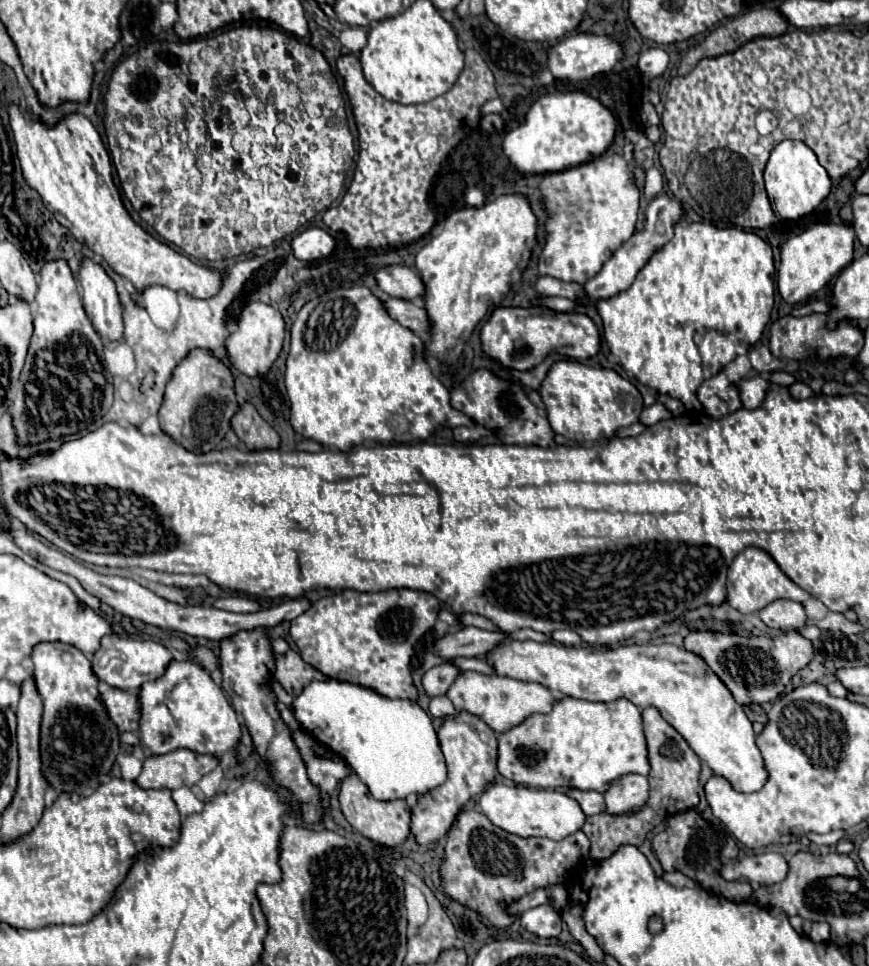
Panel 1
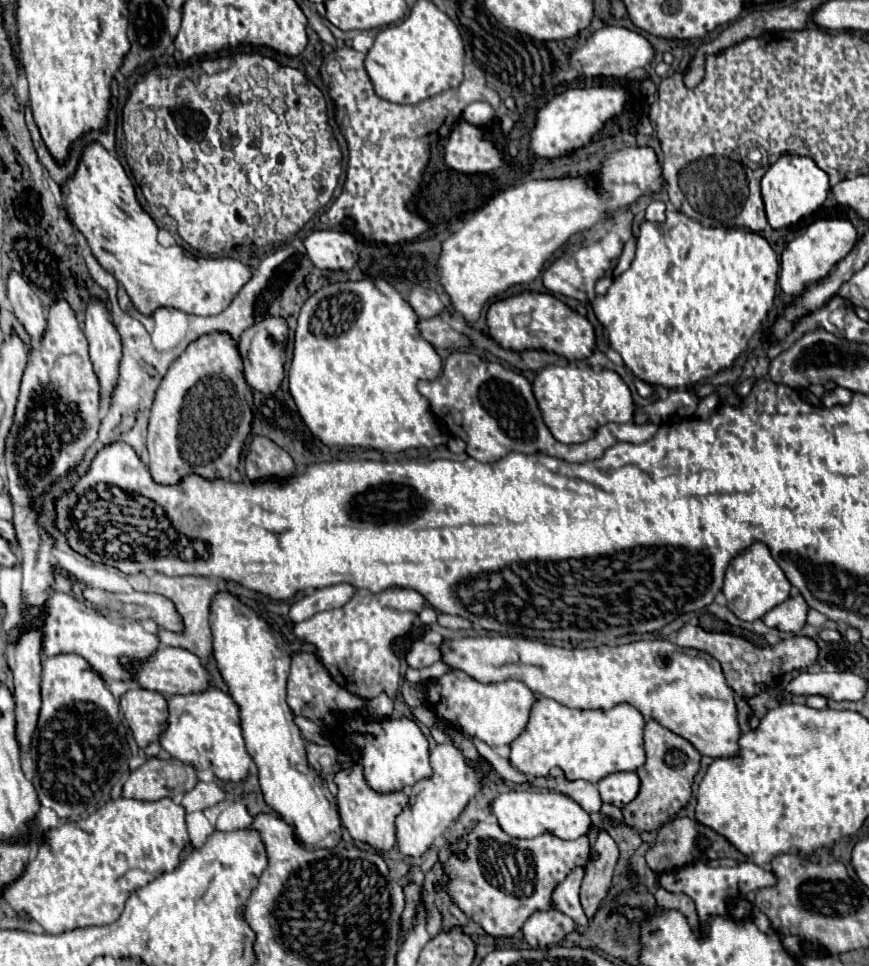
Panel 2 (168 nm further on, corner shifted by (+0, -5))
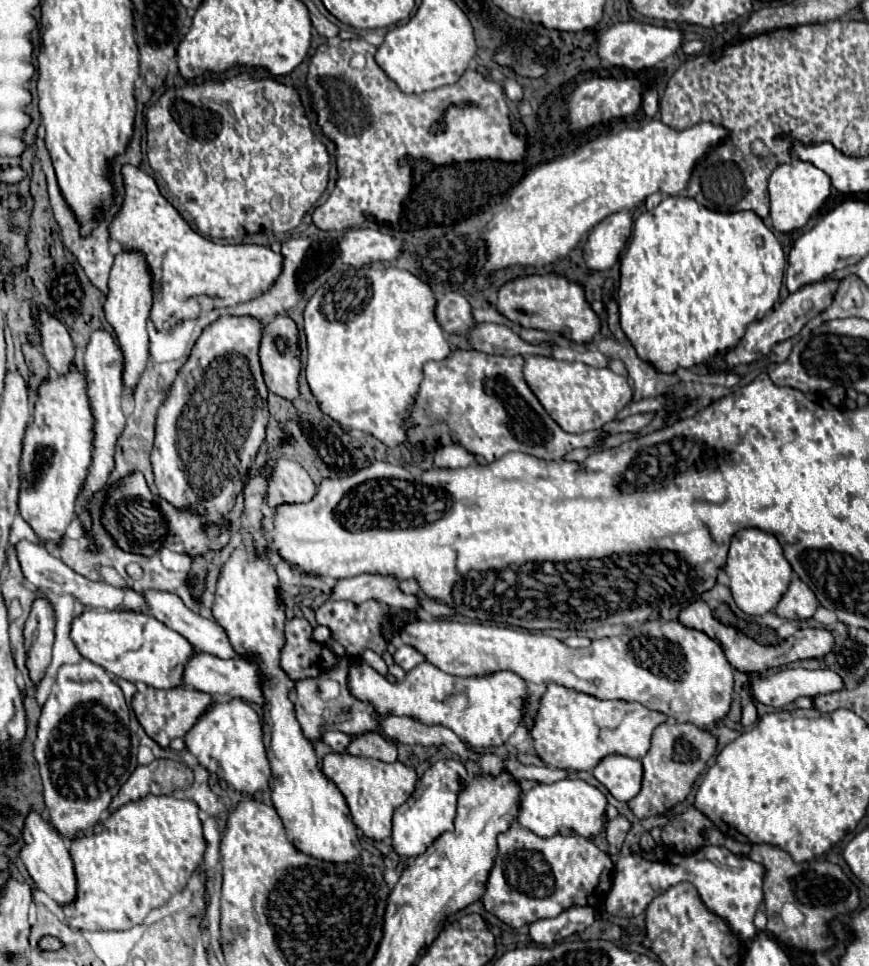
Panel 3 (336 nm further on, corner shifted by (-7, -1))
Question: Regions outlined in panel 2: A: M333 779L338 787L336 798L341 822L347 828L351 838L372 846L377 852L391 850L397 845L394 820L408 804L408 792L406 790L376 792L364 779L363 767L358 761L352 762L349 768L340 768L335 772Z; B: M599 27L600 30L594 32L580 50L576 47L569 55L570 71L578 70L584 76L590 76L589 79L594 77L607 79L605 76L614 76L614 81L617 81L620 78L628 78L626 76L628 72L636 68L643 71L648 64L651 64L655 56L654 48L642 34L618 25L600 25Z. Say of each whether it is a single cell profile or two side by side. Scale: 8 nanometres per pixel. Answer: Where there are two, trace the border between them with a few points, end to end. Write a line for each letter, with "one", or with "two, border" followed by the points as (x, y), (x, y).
A: one
B: one

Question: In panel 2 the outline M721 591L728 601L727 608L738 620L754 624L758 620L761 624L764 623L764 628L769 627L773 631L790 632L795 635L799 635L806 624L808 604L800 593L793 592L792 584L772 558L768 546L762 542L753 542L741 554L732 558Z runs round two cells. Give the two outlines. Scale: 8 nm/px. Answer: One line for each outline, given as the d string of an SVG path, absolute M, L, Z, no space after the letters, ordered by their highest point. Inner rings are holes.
M757 541L732 558L727 567L721 591L728 601L727 608L732 611L734 618L756 624L757 620L760 622L763 619L766 612L789 598L793 587L782 568L772 558L768 546Z
M794 591L784 602L766 612L761 624L764 623L764 628L769 627L773 631L799 635L806 624L808 609L804 597Z

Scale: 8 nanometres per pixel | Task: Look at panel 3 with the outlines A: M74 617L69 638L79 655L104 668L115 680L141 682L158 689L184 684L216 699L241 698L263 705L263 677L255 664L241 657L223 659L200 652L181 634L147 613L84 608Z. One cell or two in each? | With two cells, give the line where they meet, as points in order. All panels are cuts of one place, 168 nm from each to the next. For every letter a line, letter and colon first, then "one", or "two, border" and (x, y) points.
A: two, border (195, 648), (182, 670), (181, 680), (184, 683)

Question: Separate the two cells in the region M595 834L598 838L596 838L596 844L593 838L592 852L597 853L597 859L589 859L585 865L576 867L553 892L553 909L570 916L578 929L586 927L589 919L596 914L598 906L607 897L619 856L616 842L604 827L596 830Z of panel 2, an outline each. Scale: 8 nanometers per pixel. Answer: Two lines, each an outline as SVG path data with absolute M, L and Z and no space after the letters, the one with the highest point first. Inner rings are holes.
M604 827L595 834L598 838L596 844L593 838L592 852L597 853L597 859L585 863L585 876L579 891L581 906L589 919L594 917L598 906L607 897L619 856L616 842Z
M585 865L576 867L553 892L553 909L570 916L578 929L586 927L589 921L579 900L579 891L584 876Z

